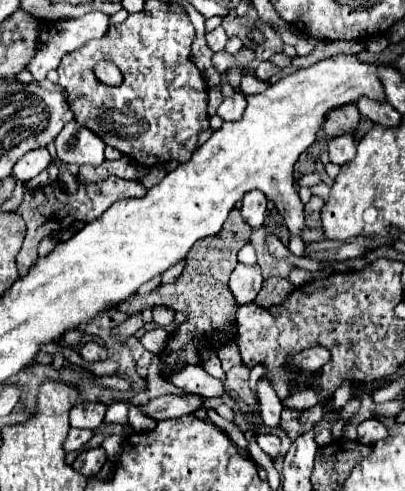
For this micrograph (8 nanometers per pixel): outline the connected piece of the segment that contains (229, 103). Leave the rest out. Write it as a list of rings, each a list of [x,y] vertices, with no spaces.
[[[237,93],[237,95],[225,99],[225,101],[219,105],[217,115],[223,117],[225,121],[237,121],[237,119],[241,119],[245,107],[247,107],[247,99],[245,99],[245,95],[243,95],[243,93]]]

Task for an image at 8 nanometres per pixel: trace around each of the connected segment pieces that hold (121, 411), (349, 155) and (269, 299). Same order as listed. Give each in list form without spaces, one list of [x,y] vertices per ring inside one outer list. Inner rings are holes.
[[[113,403],[113,405],[109,405],[109,409],[107,409],[105,423],[119,423],[122,425],[129,425],[127,413],[127,403]]]
[[[343,135],[343,137],[335,137],[329,143],[329,157],[333,163],[337,165],[345,165],[355,157],[355,139],[351,135]]]
[[[271,277],[263,283],[261,293],[257,295],[257,305],[261,307],[271,307],[271,305],[281,305],[285,301],[285,297],[291,295],[291,291],[295,289],[295,285],[289,279],[281,279],[281,277]]]

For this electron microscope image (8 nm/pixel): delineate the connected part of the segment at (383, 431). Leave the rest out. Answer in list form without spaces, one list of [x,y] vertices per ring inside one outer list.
[[[367,419],[357,427],[357,433],[359,433],[361,443],[375,445],[377,441],[381,441],[389,435],[389,429],[381,419]]]

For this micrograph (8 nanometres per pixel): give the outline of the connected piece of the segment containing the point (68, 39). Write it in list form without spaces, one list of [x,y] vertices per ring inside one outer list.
[[[87,13],[79,19],[59,19],[53,25],[55,31],[47,31],[49,23],[43,27],[37,53],[27,65],[35,81],[43,81],[47,71],[57,69],[63,55],[83,47],[91,39],[101,39],[109,29],[109,17],[105,13]]]

